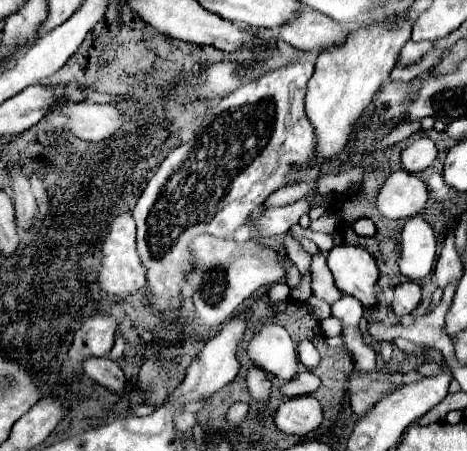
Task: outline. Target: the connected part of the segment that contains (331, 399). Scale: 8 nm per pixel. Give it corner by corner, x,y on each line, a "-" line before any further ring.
319,325
313,327
311,341
317,347
317,351
321,353
321,365
317,369
313,369
313,373
321,379
321,385
313,393
313,397
323,407
323,425
321,427
323,427
323,431
327,431
335,423
335,419
341,411
341,401
345,395
345,381
347,381
349,371
353,371
353,361
351,361
351,357
343,357
341,349
333,349
325,343
325,337
323,337

